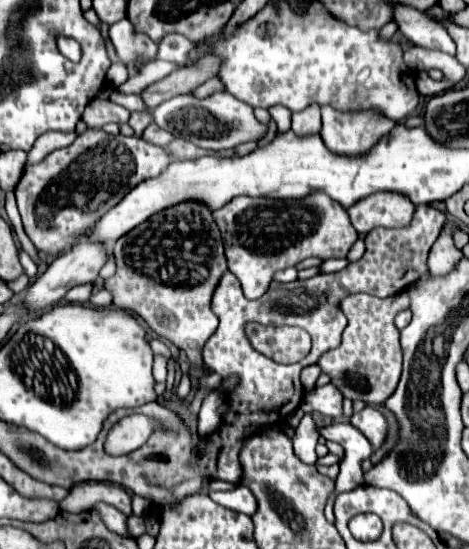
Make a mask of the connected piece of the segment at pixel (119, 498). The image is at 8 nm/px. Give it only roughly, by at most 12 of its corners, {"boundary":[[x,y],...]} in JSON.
{"boundary":[[82,483],[58,503],[82,513],[104,501],[130,515],[130,495],[110,483]]}

